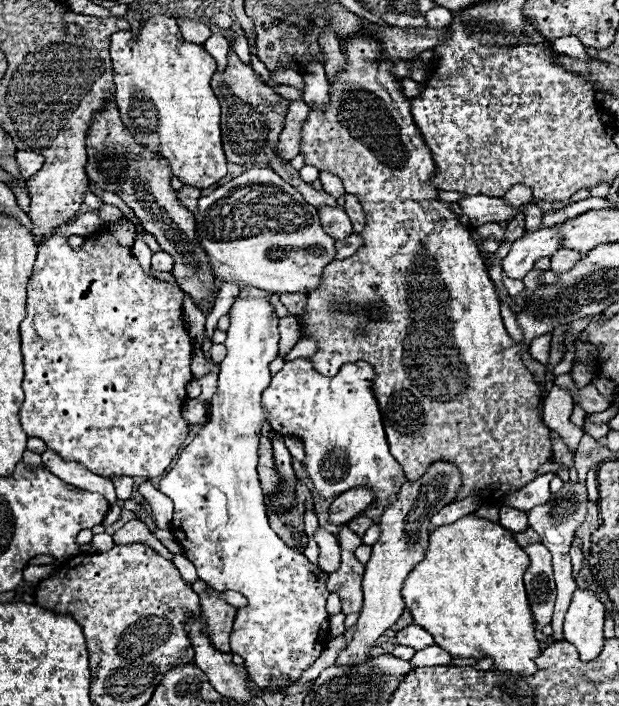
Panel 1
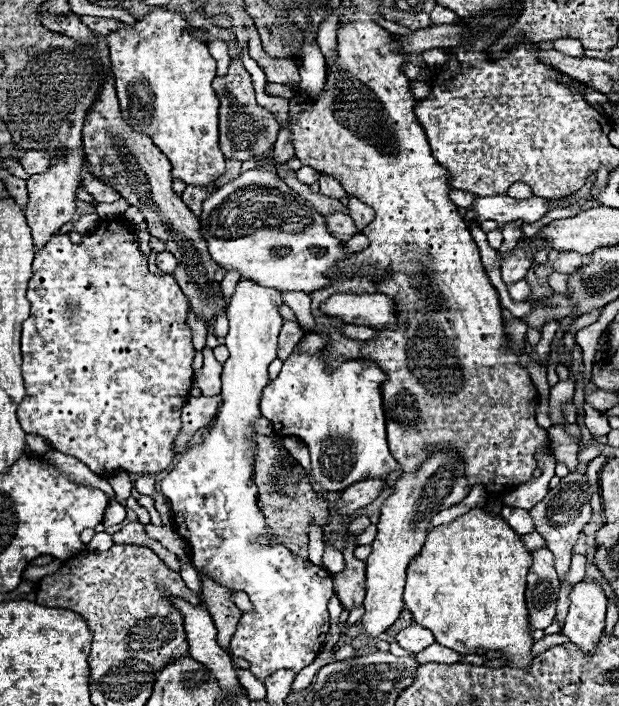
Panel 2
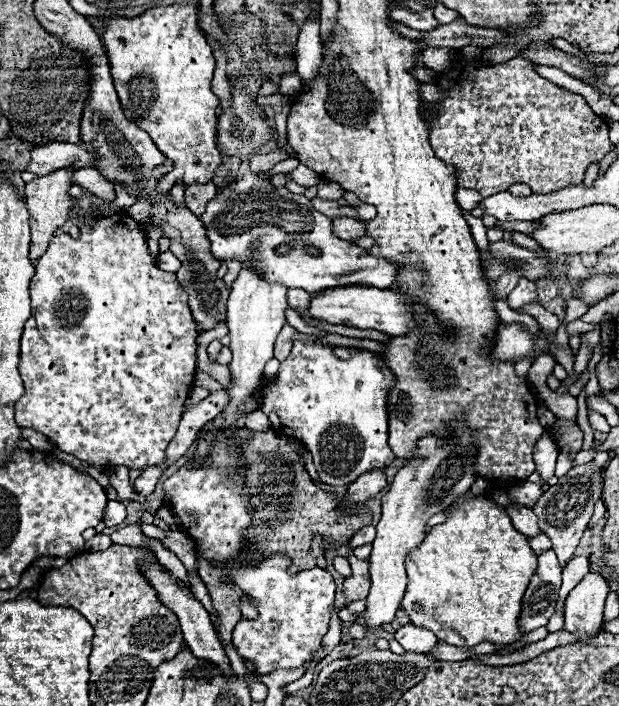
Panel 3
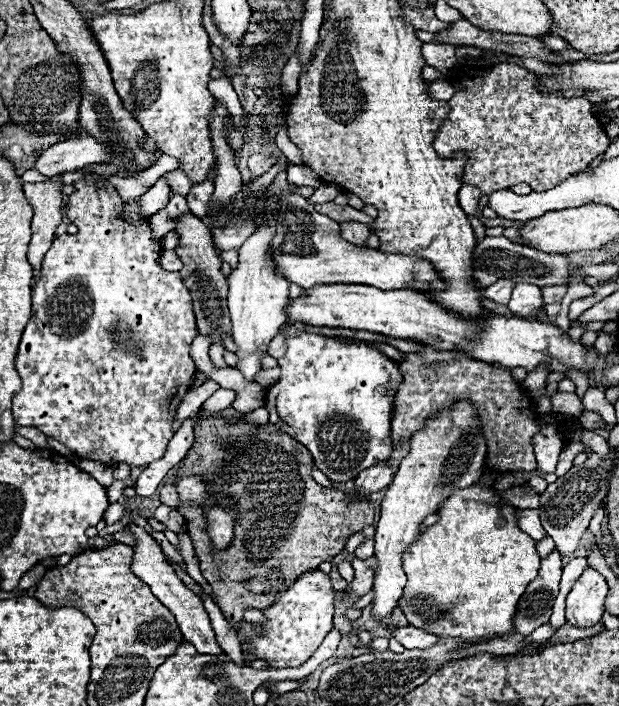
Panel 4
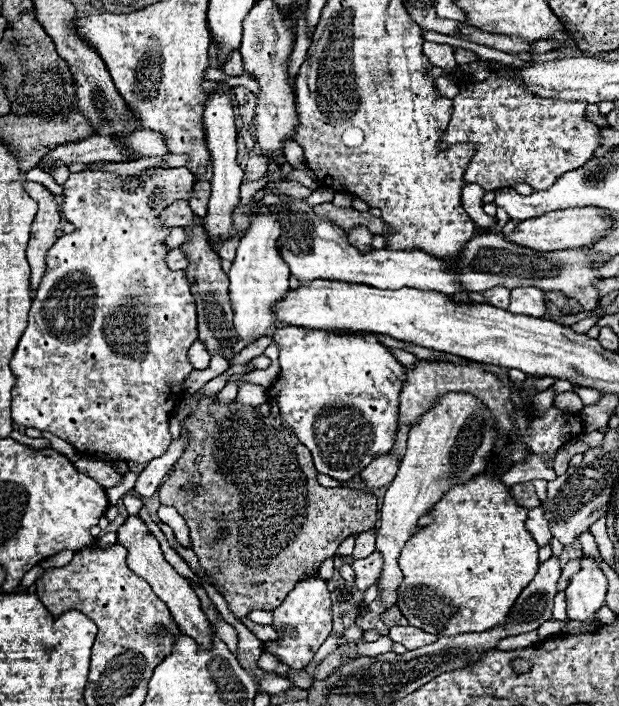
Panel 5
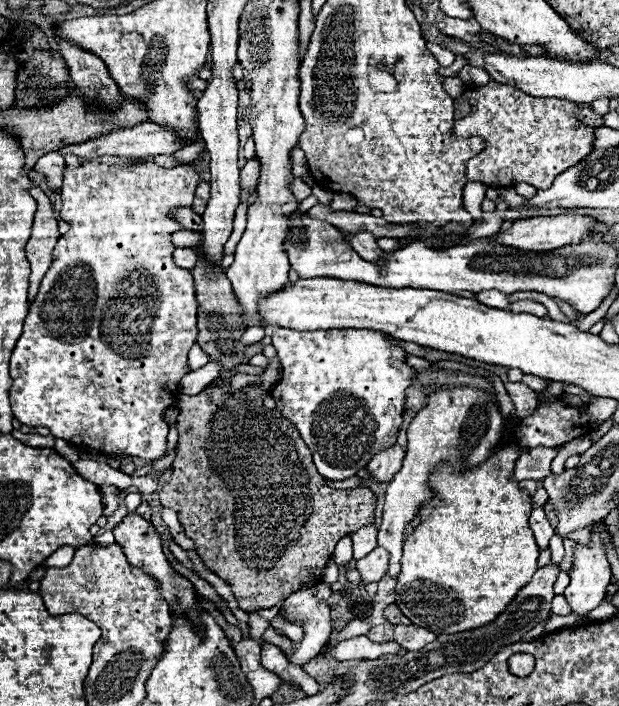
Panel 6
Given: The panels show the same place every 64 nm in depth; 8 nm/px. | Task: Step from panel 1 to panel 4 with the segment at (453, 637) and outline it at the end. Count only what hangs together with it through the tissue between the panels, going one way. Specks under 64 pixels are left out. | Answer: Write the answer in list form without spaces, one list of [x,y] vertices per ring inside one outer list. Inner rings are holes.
[[[476,482],[450,494],[436,514],[438,522],[402,554],[408,582],[400,610],[412,626],[442,638],[508,636],[518,596],[540,568],[536,542],[518,528],[516,508],[506,504],[496,488]]]

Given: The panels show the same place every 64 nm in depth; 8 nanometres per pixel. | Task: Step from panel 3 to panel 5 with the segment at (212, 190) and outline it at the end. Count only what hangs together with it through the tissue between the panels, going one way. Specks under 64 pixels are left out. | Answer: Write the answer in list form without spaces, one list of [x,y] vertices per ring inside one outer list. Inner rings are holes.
[[[196,182],[196,186],[194,186],[194,196],[192,196],[192,200],[190,200],[190,206],[192,206],[192,210],[194,210],[196,216],[204,218],[208,198],[210,198],[210,182]]]

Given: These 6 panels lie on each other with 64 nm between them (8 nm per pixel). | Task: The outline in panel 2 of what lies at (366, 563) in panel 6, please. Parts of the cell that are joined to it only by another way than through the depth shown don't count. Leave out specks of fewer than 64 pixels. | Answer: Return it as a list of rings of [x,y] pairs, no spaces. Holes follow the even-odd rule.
[[[346,536],[346,548],[344,548],[346,570],[334,576],[334,592],[346,610],[360,606],[366,596],[366,564],[362,560],[356,560],[356,556],[352,554],[354,548],[356,538]]]

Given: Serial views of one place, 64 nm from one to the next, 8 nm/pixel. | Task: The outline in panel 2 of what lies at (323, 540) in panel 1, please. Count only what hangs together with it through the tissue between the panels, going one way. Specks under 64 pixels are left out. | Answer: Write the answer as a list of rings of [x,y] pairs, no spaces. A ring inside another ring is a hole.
[[[326,542],[326,548],[324,548],[324,566],[330,570],[330,572],[342,572],[344,570],[344,558],[342,558],[342,552],[338,548],[334,548],[332,544]]]

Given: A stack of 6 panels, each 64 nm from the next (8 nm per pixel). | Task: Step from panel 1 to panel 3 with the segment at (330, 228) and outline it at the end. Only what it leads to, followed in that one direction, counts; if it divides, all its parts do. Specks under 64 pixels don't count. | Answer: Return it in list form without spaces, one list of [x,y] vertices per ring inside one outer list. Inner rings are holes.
[[[336,218],[334,220],[334,234],[342,240],[354,242],[354,240],[366,236],[366,226],[358,220],[352,220],[352,218]]]

